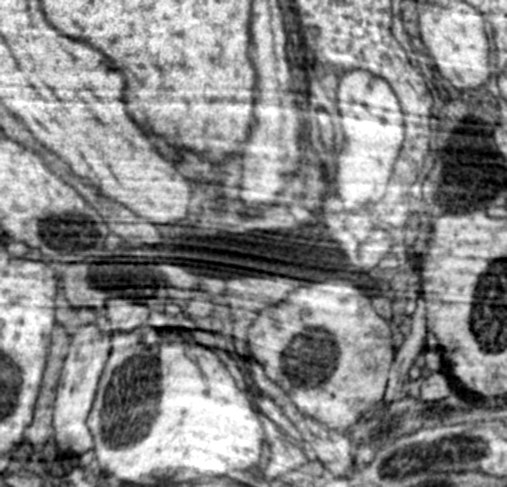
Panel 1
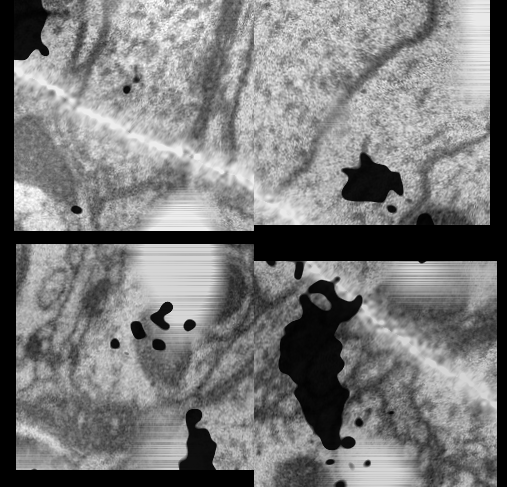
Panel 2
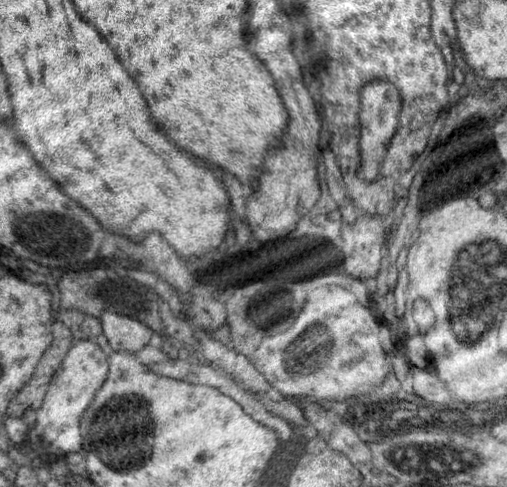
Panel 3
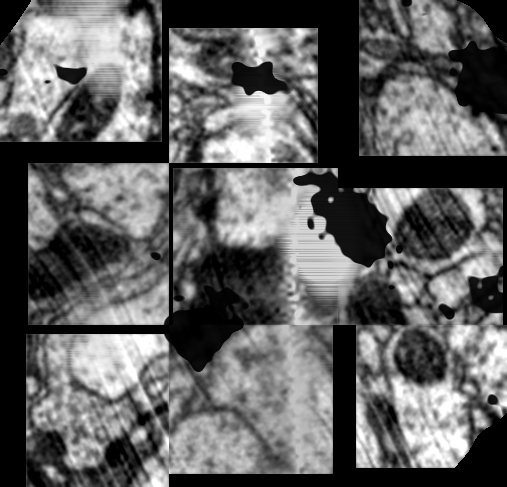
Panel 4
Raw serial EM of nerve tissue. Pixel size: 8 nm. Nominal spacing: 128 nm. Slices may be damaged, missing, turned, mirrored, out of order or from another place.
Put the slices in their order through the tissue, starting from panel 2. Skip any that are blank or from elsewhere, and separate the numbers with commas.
2, 3, 1, 4

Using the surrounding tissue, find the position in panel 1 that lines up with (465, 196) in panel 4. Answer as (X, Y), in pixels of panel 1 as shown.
(122, 450)

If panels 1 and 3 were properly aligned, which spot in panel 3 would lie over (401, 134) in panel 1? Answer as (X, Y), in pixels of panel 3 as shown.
(403, 126)

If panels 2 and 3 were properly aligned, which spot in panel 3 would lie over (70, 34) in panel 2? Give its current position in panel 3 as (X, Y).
(471, 25)

